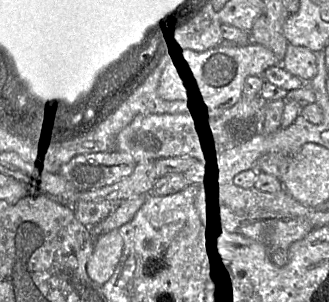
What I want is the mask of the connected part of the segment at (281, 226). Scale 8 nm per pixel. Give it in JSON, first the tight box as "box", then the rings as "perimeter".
{"box":[239,219,313,267],"perimeter":[[[269,219],[239,224],[239,232],[265,245],[270,259],[280,267],[288,263],[290,246],[313,229],[301,219]]]}

